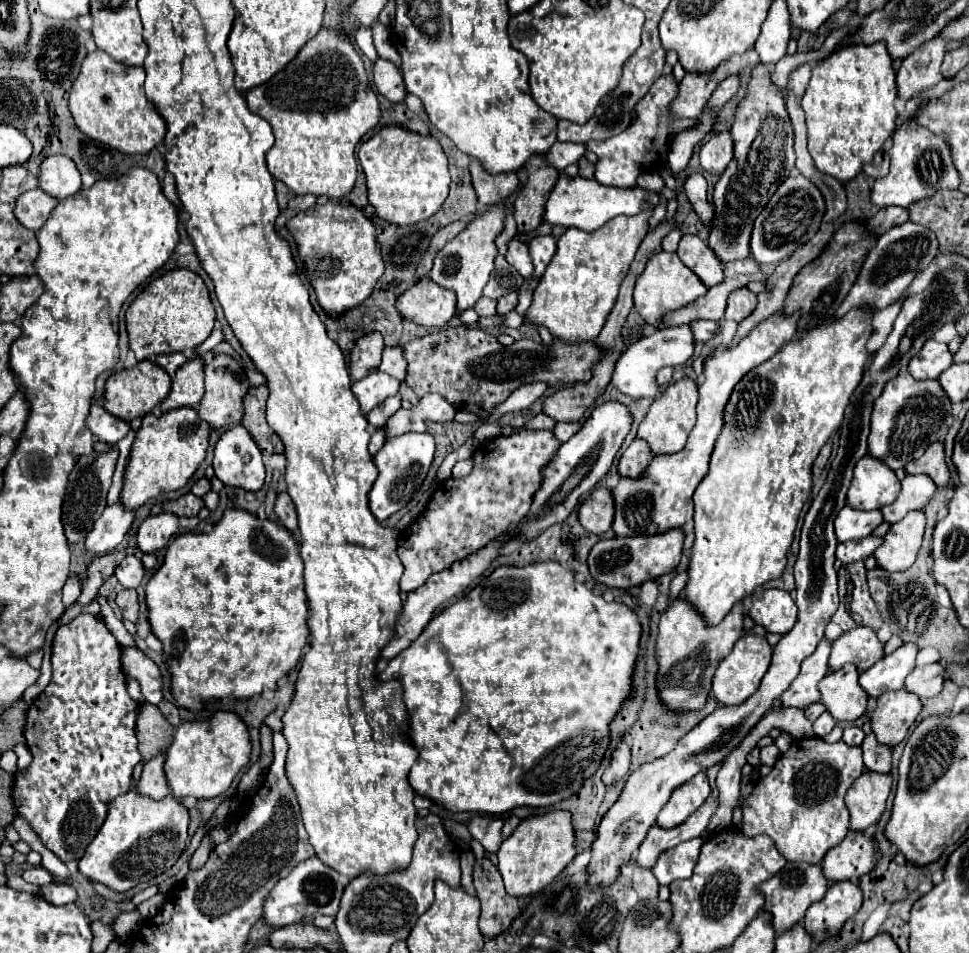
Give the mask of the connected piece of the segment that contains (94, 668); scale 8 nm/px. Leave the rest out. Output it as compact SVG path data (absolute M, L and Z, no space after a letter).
M80 614L70 624L58 628L52 644L52 680L46 690L30 704L24 738L32 752L32 762L24 776L14 780L14 804L18 814L28 820L40 840L64 864L80 860L86 846L94 840L106 818L106 804L128 792L132 770L142 760L136 740L136 720L142 704L130 698L126 674L120 660L120 644L106 624L92 616Z

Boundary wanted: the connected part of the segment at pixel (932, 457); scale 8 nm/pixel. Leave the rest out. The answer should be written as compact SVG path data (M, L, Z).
M944 442L930 444L922 458L912 460L908 464L908 474L928 474L940 488L944 488L950 480L950 472L946 466L946 454L944 454Z

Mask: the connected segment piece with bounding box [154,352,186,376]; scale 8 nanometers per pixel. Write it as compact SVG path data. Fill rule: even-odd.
M172 352L172 354L160 354L154 360L158 366L162 366L170 376L174 376L174 372L186 362L186 356L182 352Z

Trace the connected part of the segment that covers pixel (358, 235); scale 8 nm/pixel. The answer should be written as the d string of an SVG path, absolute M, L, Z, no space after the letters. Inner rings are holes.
M328 200L308 212L298 212L298 216L288 220L286 228L298 244L298 256L316 290L318 304L328 314L356 308L372 294L378 278L384 274L384 260L376 240L376 226L360 208Z

